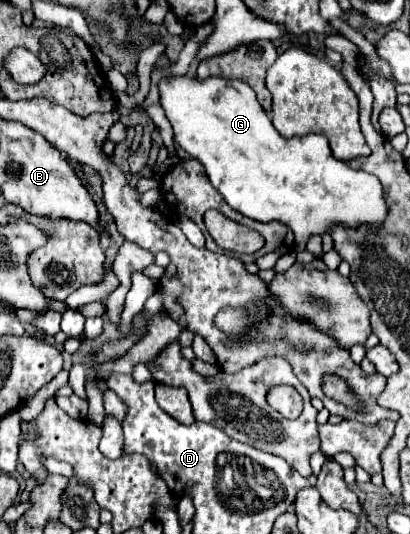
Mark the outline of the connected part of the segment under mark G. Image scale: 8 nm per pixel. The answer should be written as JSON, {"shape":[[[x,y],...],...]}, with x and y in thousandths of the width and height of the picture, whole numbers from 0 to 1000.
{"shape":[[[424,142],[395,150],[390,199],[400,202],[420,240],[424,262],[468,296],[488,300],[517,348],[546,367],[546,375],[595,404],[629,416],[693,416],[720,442],[722,470],[739,470],[761,442],[805,438],[820,419],[839,427],[873,427],[878,419],[927,419],[946,401],[946,378],[927,337],[898,322],[863,318],[844,303],[810,292],[800,258],[780,251],[751,251],[741,258],[693,258],[659,228],[654,213],[624,187],[620,169],[590,150],[551,150],[517,142],[502,150]]]}

